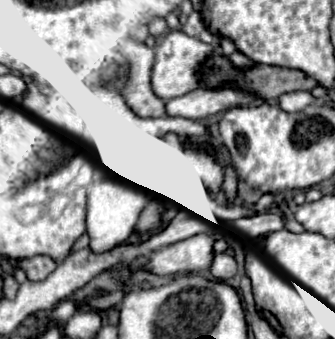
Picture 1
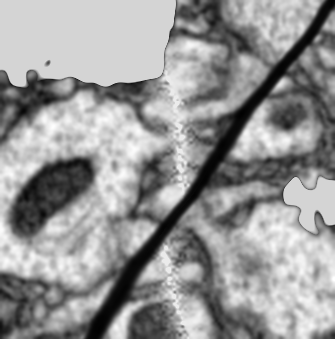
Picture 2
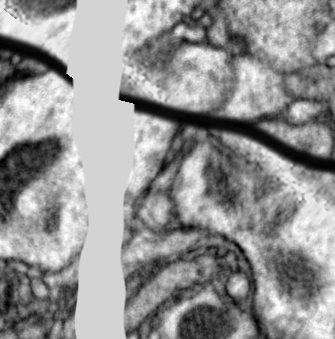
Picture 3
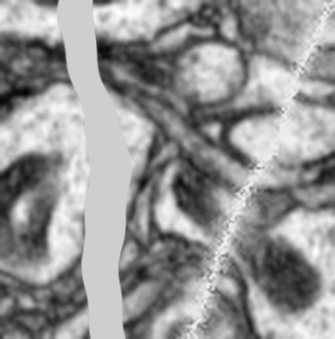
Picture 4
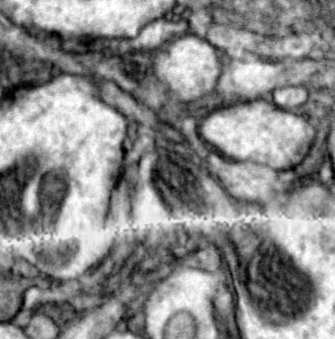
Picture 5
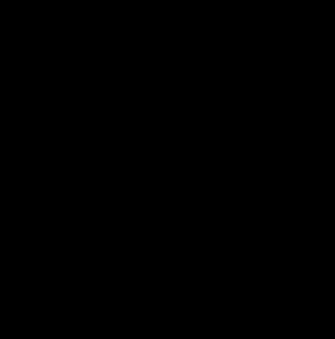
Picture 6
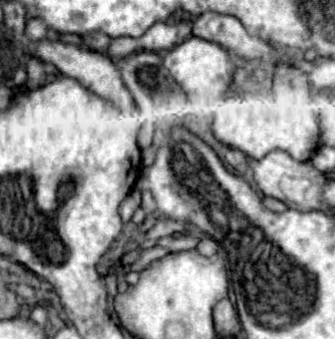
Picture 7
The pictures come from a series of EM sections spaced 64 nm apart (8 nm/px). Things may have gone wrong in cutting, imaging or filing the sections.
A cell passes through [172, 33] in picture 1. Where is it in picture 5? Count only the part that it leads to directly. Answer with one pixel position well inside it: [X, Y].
[190, 68]

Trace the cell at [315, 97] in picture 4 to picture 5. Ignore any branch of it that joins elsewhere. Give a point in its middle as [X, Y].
[292, 97]

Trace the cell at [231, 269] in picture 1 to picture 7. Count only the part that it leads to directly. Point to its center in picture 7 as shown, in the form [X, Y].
[227, 322]

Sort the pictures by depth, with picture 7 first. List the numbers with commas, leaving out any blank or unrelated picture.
7, 5, 4, 3, 2, 1

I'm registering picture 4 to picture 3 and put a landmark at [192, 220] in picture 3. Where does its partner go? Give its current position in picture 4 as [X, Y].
[169, 229]

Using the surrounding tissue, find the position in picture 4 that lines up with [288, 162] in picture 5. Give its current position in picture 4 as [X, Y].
[318, 154]

